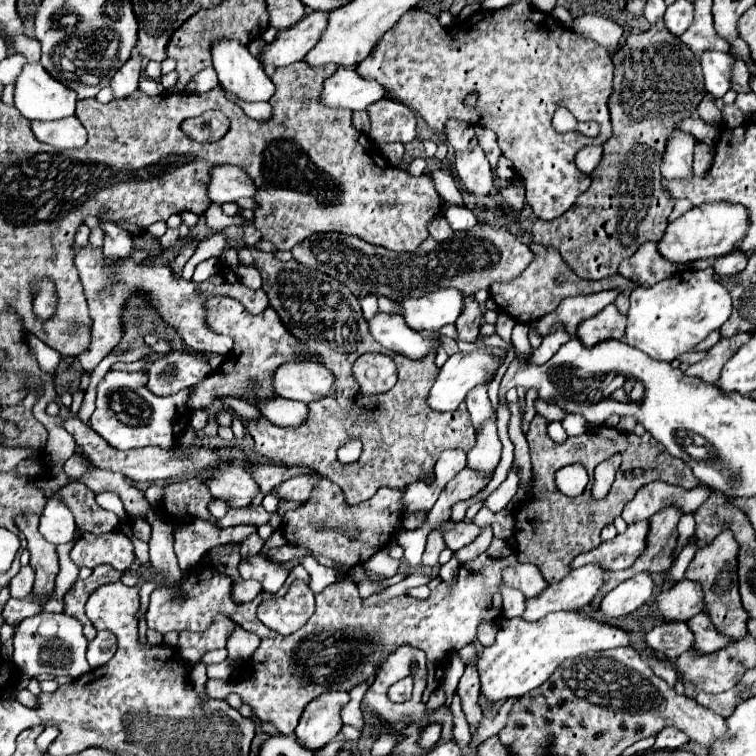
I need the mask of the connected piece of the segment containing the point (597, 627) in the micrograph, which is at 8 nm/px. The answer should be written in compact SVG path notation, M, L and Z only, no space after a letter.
M578 611L548 613L536 623L520 621L520 617L500 617L496 619L498 633L490 647L484 647L477 661L480 674L480 693L490 701L506 701L526 695L550 677L550 673L570 657L578 657L588 651L606 651L620 645L628 645L630 637L618 627L610 627L592 621L588 615Z

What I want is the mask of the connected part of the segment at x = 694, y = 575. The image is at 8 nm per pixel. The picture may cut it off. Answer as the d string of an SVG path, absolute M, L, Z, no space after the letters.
M722 533L714 539L714 543L696 551L690 567L686 569L686 579L696 581L704 589L704 613L712 619L718 633L726 635L730 641L740 641L746 635L748 613L742 609L738 597L738 545L730 533Z

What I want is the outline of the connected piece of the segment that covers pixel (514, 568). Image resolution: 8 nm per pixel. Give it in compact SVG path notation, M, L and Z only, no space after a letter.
M510 565L502 571L502 579L506 585L520 589L524 593L524 597L534 597L538 593L542 593L542 589L546 589L546 581L542 581L538 567L536 565Z

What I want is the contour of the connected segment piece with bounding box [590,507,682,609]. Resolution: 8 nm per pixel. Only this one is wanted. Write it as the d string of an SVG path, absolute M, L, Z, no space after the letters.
M666 507L662 513L656 513L650 519L650 529L646 537L646 547L640 553L640 557L634 561L630 569L616 571L616 573L604 573L604 585L598 591L598 595L590 601L592 609L600 607L600 601L608 591L612 591L622 581L634 577L636 573L664 573L670 563L674 549L678 545L678 529L676 523L680 519L680 511L676 507Z

